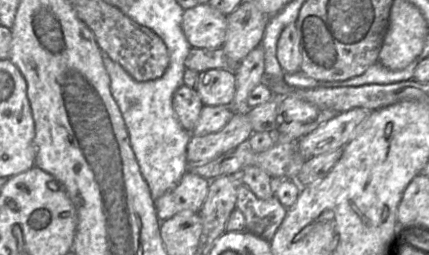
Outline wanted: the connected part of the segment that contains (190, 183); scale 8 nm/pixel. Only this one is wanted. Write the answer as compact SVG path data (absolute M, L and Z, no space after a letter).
M187 171L180 183L155 201L157 216L165 221L176 214L198 213L209 192L210 180Z

